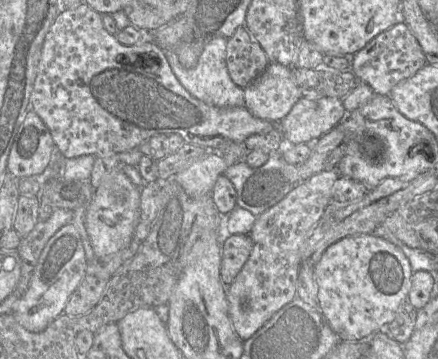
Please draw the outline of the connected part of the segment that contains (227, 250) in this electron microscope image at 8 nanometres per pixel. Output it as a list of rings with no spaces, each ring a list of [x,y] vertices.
[[[234,234],[221,246],[220,277],[225,286],[230,285],[248,260],[253,249],[249,234]]]

